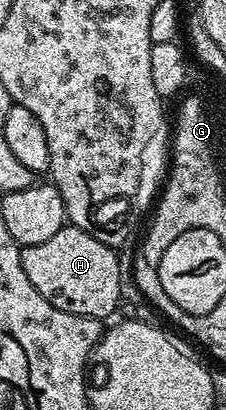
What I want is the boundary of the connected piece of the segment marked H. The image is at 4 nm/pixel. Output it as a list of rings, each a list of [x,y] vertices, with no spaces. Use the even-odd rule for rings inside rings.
[[[67,223],[44,243],[24,246],[21,250],[21,262],[24,280],[31,286],[32,292],[43,295],[43,299],[59,307],[59,311],[98,319],[106,319],[105,317],[114,316],[118,312],[120,279],[117,249],[114,246],[99,243],[95,235],[83,231],[77,225]]]

